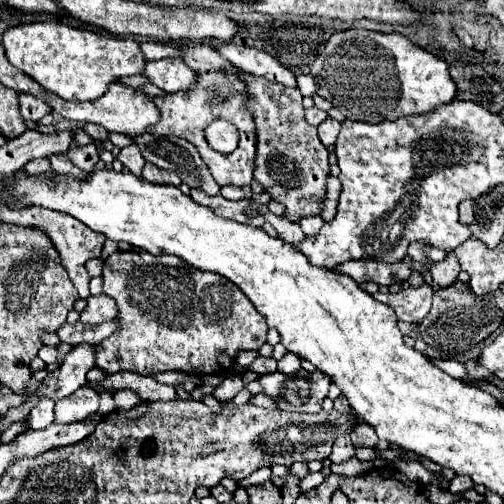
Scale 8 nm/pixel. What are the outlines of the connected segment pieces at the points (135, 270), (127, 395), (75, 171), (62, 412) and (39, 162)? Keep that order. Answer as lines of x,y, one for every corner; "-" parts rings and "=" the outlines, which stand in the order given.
115,252
105,258
103,292
117,300
119,330
97,344
97,368
107,374
121,370
153,376
165,370
185,374
223,374
235,362
239,350
259,350
267,338
265,318
253,308
251,300
229,280
215,272
203,272
185,264
179,256
153,256
149,252
=
119,390
113,398
115,398
117,408
123,408
123,410
129,410
129,408
135,408
137,404
141,404
141,398
133,390
=
57,154
57,156
49,158
49,160
51,160
51,166
53,166
53,172
57,172
57,174
69,174
69,176
75,176
75,178
85,178
85,176
87,176
83,170
79,170
79,168
67,158
67,154
=
81,386
73,396
59,400
55,404
55,422
57,424
73,424
89,418
99,410
99,394
93,388
=
37,158
37,160
31,160
29,164
25,164
25,170
31,174
47,174
47,172
51,172
51,166
49,166
47,158

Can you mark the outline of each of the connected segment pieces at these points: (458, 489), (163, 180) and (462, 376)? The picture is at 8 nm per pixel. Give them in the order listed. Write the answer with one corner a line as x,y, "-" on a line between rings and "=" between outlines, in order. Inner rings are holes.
455,476
451,480
451,486
449,486
449,492
451,494
463,494
465,490
473,488
473,480
469,480
469,476
=
149,162
143,166
143,174
141,176
145,180
153,182
153,184
173,184
173,186
179,186
181,184
181,180
179,180
179,176
175,172
161,170
161,168
157,168
157,166
149,164
=
431,360
439,370
443,370
443,372
447,372
449,376
453,376
453,378
457,378
457,380
463,380
463,382
471,382
471,378
467,378
467,370
465,370
465,366
461,364
461,362
457,362
457,360

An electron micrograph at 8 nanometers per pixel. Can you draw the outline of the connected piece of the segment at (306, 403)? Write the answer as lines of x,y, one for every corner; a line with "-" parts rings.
295,372
295,374
263,374
259,376
263,392
275,402
287,402
291,412
319,412
325,400
331,378
323,372

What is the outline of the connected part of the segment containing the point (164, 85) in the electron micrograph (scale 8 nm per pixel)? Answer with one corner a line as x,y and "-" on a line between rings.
181,58
149,60
145,64
145,78
165,92
185,92
195,82
195,72

